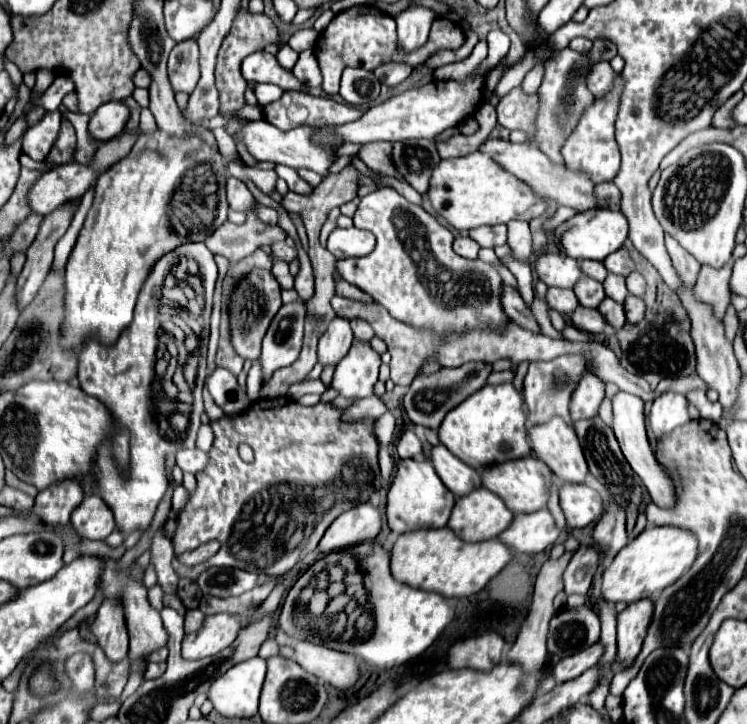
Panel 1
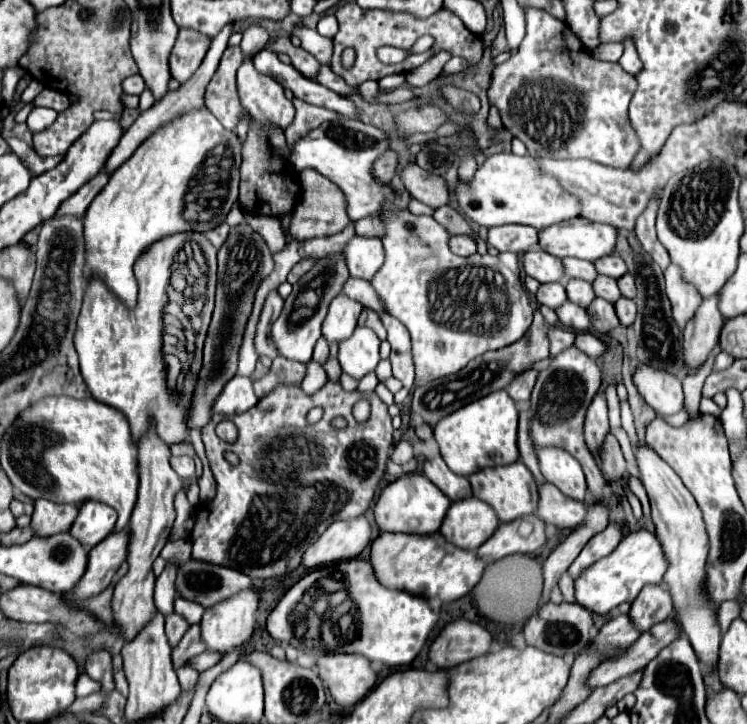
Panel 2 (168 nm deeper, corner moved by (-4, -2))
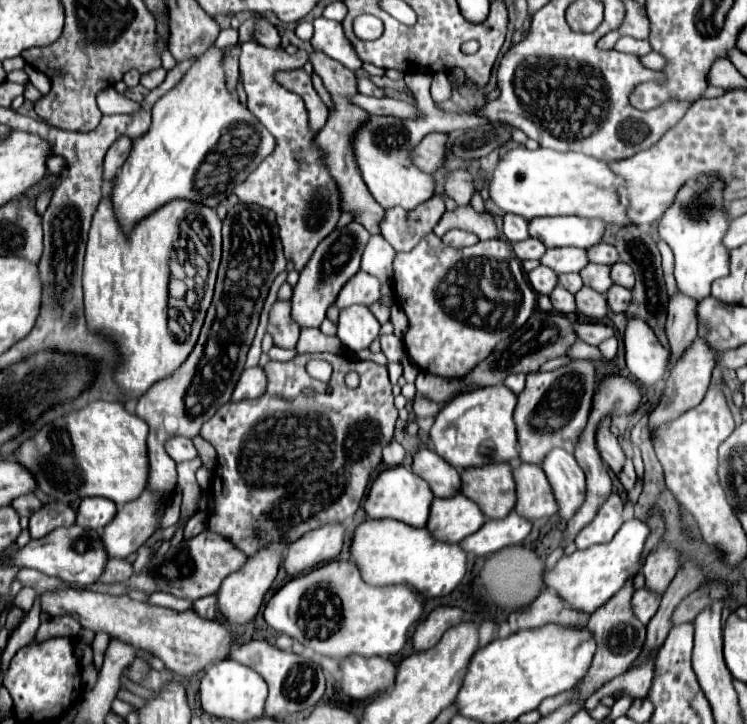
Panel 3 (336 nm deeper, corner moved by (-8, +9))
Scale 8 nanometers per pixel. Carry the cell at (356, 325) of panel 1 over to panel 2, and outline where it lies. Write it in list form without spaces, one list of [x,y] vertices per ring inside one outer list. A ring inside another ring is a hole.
[[[363,309],[361,317],[359,317],[359,325],[373,329],[373,331],[377,333],[377,337],[379,337],[381,341],[385,341],[385,327],[383,327],[383,323],[381,323],[381,319],[379,319],[379,315],[377,315],[375,311]]]

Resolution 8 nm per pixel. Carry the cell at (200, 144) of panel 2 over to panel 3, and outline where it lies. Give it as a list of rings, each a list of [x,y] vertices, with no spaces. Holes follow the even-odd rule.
[[[211,46],[203,56],[199,56],[199,60],[193,62],[181,82],[157,100],[153,106],[149,130],[133,140],[131,154],[115,176],[109,192],[117,224],[125,236],[129,236],[143,218],[151,216],[155,210],[173,200],[189,200],[217,208],[227,196],[233,194],[235,186],[245,182],[245,178],[259,166],[263,156],[271,154],[271,148],[275,146],[273,136],[259,124],[259,120],[255,120],[255,116],[251,116],[251,112],[237,100],[237,96],[229,94],[223,86],[223,52],[225,50]]]

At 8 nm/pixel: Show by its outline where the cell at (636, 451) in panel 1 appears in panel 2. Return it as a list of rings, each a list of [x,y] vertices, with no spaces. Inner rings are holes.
[[[639,443],[635,451],[639,471],[641,471],[641,483],[647,491],[649,503],[651,503],[651,515],[653,523],[657,527],[657,539],[663,543],[663,553],[667,555],[667,575],[663,575],[663,581],[673,597],[673,607],[679,611],[679,621],[683,631],[687,633],[697,657],[701,659],[703,671],[715,671],[717,669],[717,657],[719,657],[719,643],[721,643],[721,631],[719,623],[715,621],[717,607],[711,607],[707,599],[703,599],[703,579],[705,579],[705,561],[709,551],[709,539],[705,533],[705,523],[701,517],[701,511],[689,493],[689,489],[683,485],[683,481],[677,477],[675,471],[659,457],[655,451],[651,451],[645,443]]]

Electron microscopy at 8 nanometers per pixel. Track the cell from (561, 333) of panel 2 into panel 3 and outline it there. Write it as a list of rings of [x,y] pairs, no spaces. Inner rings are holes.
[[[589,322],[589,324],[575,324],[575,334],[579,340],[597,346],[599,342],[603,342],[605,338],[613,336],[613,328],[603,324],[603,322]]]

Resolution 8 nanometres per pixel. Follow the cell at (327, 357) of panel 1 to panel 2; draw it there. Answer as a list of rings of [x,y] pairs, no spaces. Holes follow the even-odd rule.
[[[345,293],[337,295],[331,305],[329,305],[329,313],[323,321],[323,337],[331,343],[331,341],[343,341],[347,339],[355,327],[357,327],[357,319],[363,311],[363,305],[355,299],[349,299]]]

